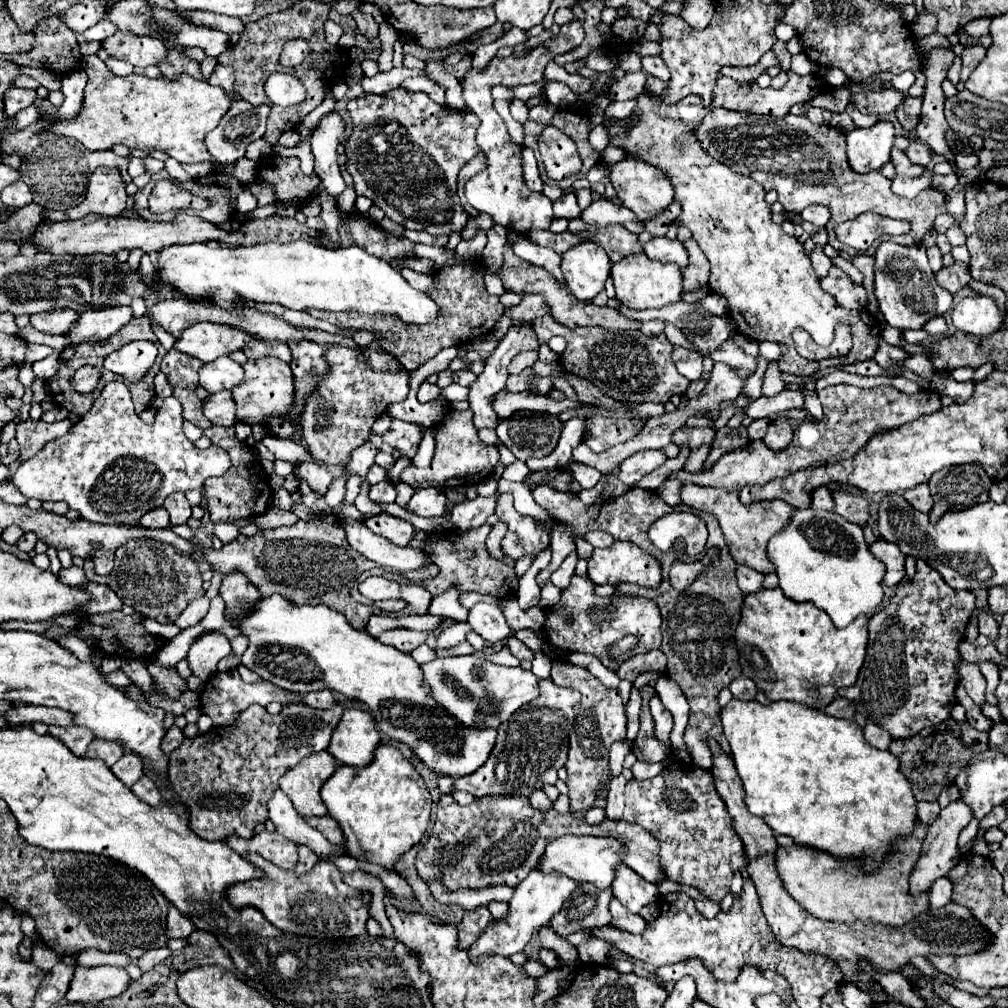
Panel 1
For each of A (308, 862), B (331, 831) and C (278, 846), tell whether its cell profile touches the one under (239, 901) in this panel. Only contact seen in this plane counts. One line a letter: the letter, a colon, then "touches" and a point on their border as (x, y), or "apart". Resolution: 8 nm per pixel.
A: touches (307, 871)
B: apart
C: touches (269, 861)

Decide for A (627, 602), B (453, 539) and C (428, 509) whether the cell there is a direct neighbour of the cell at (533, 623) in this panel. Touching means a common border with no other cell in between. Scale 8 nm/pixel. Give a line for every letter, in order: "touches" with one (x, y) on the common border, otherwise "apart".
A: touches (544, 620)
B: touches (507, 595)
C: apart

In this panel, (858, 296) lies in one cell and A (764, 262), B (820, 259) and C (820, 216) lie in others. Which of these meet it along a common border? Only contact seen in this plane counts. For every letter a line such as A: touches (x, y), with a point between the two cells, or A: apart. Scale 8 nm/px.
A: touches (835, 299)
B: touches (827, 273)
C: apart

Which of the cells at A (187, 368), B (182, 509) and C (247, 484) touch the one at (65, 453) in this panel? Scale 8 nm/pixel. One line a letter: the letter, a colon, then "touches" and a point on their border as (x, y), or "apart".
A: touches (180, 405)
B: touches (170, 494)
C: touches (226, 453)

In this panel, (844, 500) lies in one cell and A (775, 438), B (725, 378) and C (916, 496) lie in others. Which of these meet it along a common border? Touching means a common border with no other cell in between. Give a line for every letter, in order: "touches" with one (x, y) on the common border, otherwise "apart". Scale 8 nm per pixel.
A: apart
B: apart
C: apart

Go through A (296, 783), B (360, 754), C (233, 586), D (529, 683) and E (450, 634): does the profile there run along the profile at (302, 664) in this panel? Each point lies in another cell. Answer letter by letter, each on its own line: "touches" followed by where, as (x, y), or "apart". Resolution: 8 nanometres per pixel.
A: apart
B: touches (375, 722)
C: touches (248, 612)
D: touches (447, 711)
E: apart

